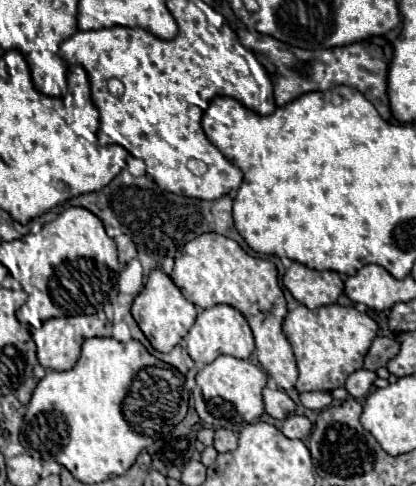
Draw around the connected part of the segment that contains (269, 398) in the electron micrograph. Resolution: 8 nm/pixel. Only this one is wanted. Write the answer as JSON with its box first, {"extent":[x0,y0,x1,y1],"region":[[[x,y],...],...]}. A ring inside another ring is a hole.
{"extent":[264,387,296,419],"region":[[[268,387],[264,389],[264,405],[266,405],[266,413],[272,415],[274,419],[286,419],[296,409],[294,401],[286,395],[286,391],[268,389]]]}

